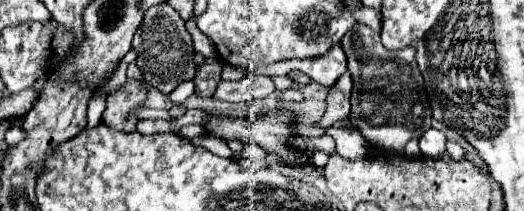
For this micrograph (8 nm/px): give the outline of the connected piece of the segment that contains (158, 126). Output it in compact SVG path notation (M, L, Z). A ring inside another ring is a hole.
M145 119L137 123L137 131L143 135L155 135L155 133L169 133L173 131L173 127L169 121L163 119Z

